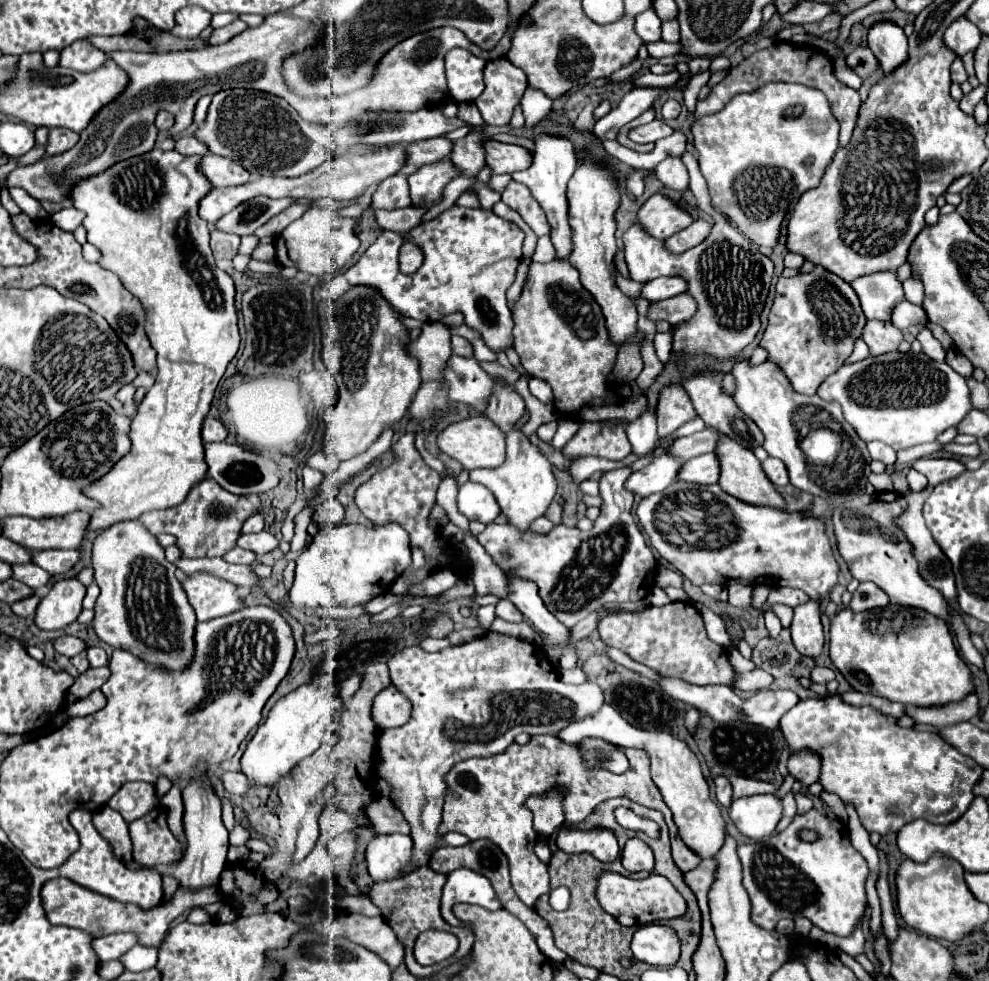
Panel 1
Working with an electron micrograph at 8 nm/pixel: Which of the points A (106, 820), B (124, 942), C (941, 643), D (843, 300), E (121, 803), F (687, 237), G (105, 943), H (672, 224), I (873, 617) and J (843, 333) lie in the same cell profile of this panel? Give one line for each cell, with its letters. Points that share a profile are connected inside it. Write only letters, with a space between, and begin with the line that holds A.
A
B G
C I
D J
E
F
H

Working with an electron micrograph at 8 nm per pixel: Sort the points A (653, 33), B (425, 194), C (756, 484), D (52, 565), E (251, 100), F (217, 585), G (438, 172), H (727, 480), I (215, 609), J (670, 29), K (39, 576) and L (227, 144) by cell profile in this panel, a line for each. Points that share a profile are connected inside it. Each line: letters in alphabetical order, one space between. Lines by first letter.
A
B G
C H
D
E L
F I
J
K

